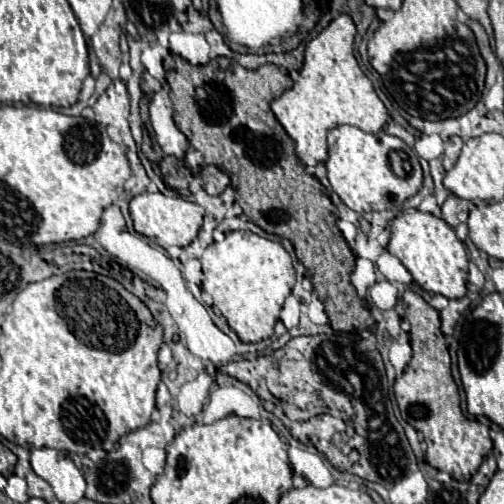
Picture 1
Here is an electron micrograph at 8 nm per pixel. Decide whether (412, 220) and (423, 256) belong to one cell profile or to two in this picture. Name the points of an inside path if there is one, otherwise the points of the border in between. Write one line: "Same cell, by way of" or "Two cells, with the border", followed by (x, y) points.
Same cell, by way of (421, 236)

